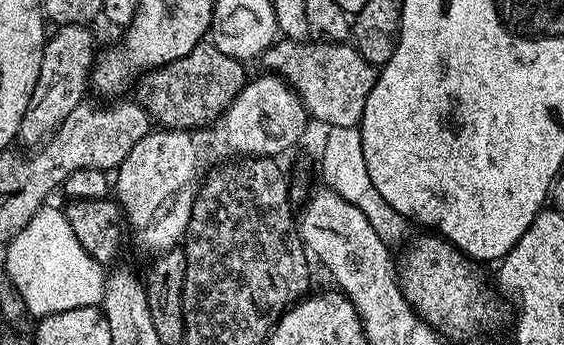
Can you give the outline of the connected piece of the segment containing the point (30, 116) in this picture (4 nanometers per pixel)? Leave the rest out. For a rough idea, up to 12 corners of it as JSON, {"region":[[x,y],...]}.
{"region":[[88,26],[44,43],[19,137],[51,136],[85,101]]}

